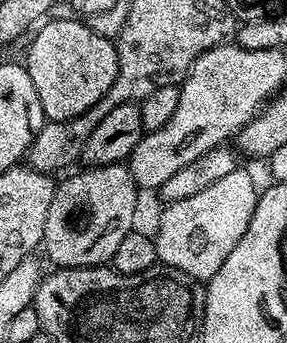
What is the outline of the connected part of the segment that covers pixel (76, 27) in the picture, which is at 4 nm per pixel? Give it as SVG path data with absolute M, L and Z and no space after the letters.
M68 17L46 21L36 31L38 34L29 46L29 55L23 59L25 70L31 76L31 84L35 84L40 113L45 113L44 117L50 122L77 118L87 112L91 104L105 97L117 75L114 39L104 38L99 31L84 26L81 23L84 21L76 17Z

